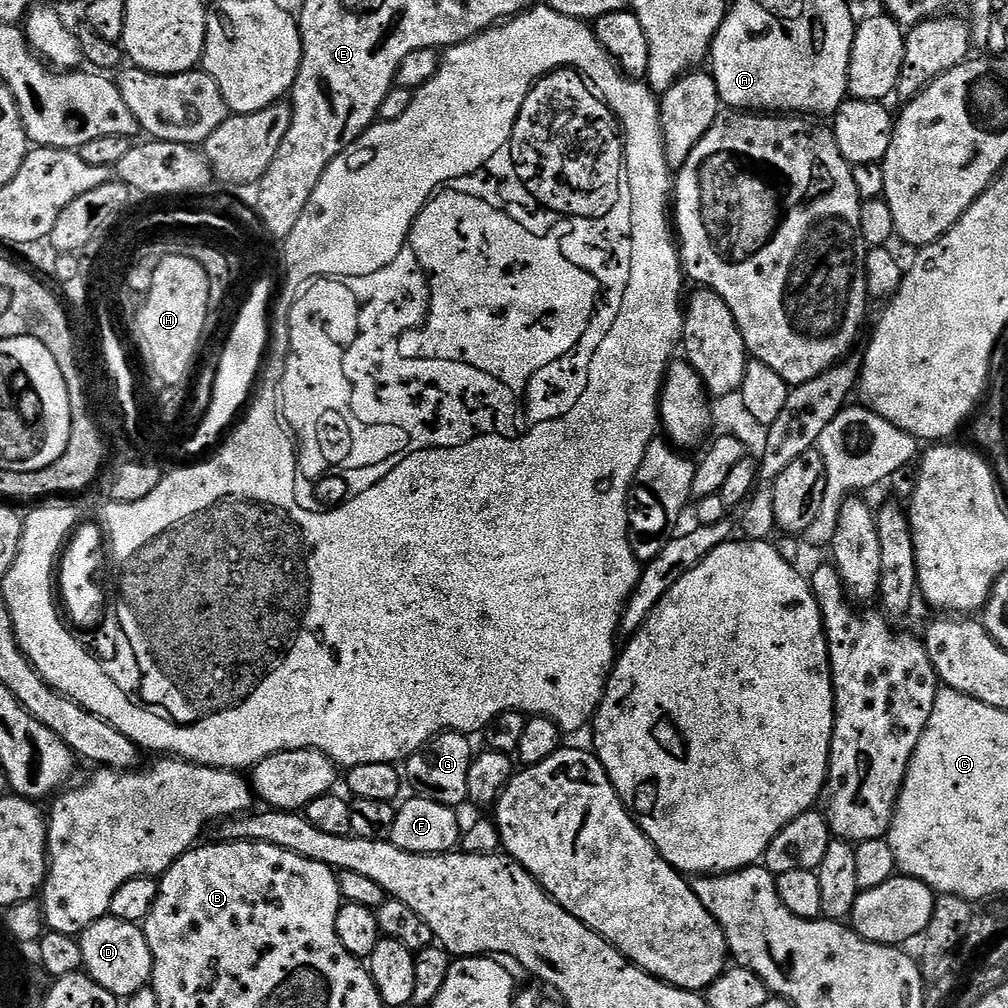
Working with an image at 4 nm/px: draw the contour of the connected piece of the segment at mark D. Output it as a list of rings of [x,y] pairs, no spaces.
[[[109,914],[103,920],[95,920],[86,931],[81,932],[78,941],[83,971],[91,976],[94,982],[98,982],[98,986],[110,990],[110,994],[127,998],[151,985],[152,955],[140,924],[115,920]]]

